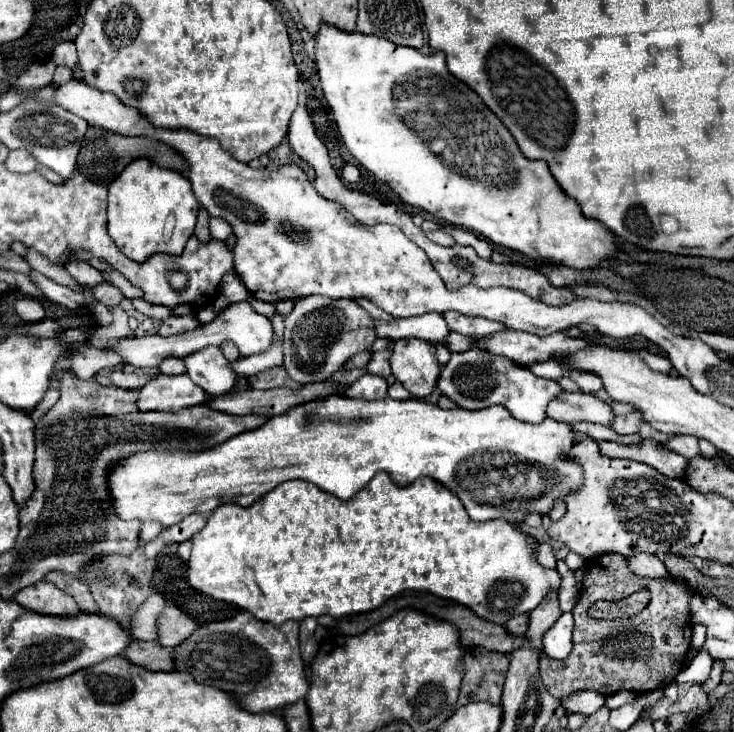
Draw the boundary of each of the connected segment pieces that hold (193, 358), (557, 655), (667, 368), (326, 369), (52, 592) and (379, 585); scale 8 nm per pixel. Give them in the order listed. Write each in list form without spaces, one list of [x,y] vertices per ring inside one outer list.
[[[219,346],[203,348],[185,358],[189,378],[201,386],[209,396],[229,394],[235,384],[239,384],[241,374],[237,374],[229,360],[223,356]]]
[[[565,612],[561,616],[561,620],[557,620],[557,624],[551,630],[545,632],[545,636],[543,636],[543,652],[549,658],[565,660],[571,654],[571,648],[573,648],[571,634],[573,634],[573,614]]]
[[[639,352],[639,356],[649,364],[651,370],[657,370],[657,372],[673,372],[673,364],[663,358],[663,356],[655,356],[651,352]]]
[[[327,296],[299,298],[291,314],[285,318],[285,370],[297,384],[325,382],[331,374],[357,352],[369,350],[375,330],[371,328],[371,316],[349,298],[331,300]]]
[[[47,580],[23,588],[23,592],[15,596],[15,602],[27,610],[47,616],[77,616],[81,612],[77,602],[69,594]]]
[[[377,472],[351,500],[339,500],[311,482],[287,481],[251,508],[239,508],[235,504],[219,506],[191,542],[189,584],[201,594],[231,602],[273,626],[323,614],[349,618],[375,610],[405,590],[421,590],[459,602],[471,608],[481,620],[505,624],[511,616],[533,610],[561,584],[557,570],[543,568],[535,562],[535,548],[539,544],[535,538],[519,532],[507,520],[469,520],[459,498],[431,478],[419,478],[401,488],[391,482],[387,472]]]

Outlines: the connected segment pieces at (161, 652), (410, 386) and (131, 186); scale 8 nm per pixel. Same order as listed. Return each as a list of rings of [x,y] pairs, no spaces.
[[[131,640],[131,644],[123,650],[123,654],[131,664],[147,668],[151,672],[169,672],[171,670],[169,648],[159,646],[159,642]]]
[[[417,338],[397,340],[393,344],[391,368],[411,398],[427,398],[435,390],[441,372],[435,346]]]
[[[139,158],[131,162],[117,180],[109,184],[109,208],[107,208],[107,232],[115,246],[131,260],[145,262],[153,254],[175,254],[179,256],[187,244],[187,240],[193,236],[195,222],[197,222],[199,202],[193,196],[189,180],[175,172],[175,170],[163,170],[155,164],[151,164],[145,158]]]

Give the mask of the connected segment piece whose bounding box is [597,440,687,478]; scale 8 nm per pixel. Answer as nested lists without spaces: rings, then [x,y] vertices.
[[[603,440],[597,444],[599,444],[599,452],[607,458],[631,458],[635,462],[643,462],[657,468],[661,474],[669,478],[683,478],[685,474],[687,458],[669,452],[667,448],[663,448],[663,444],[657,444],[655,440],[643,440],[631,446],[619,442],[603,442]]]

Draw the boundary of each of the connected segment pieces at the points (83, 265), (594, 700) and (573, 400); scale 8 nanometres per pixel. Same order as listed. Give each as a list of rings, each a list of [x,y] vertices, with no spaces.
[[[71,260],[71,264],[65,264],[67,272],[83,286],[97,286],[103,282],[103,276],[99,270],[95,270],[91,264],[81,260]]]
[[[583,690],[583,692],[573,692],[573,694],[565,696],[561,700],[561,704],[567,712],[577,712],[577,714],[583,714],[583,716],[591,716],[599,708],[605,706],[605,696],[597,694],[597,692],[591,692],[591,690]]]
[[[563,390],[555,400],[547,406],[547,416],[557,422],[597,422],[603,426],[611,426],[615,414],[609,404],[599,400],[597,396],[583,392],[567,392]]]

